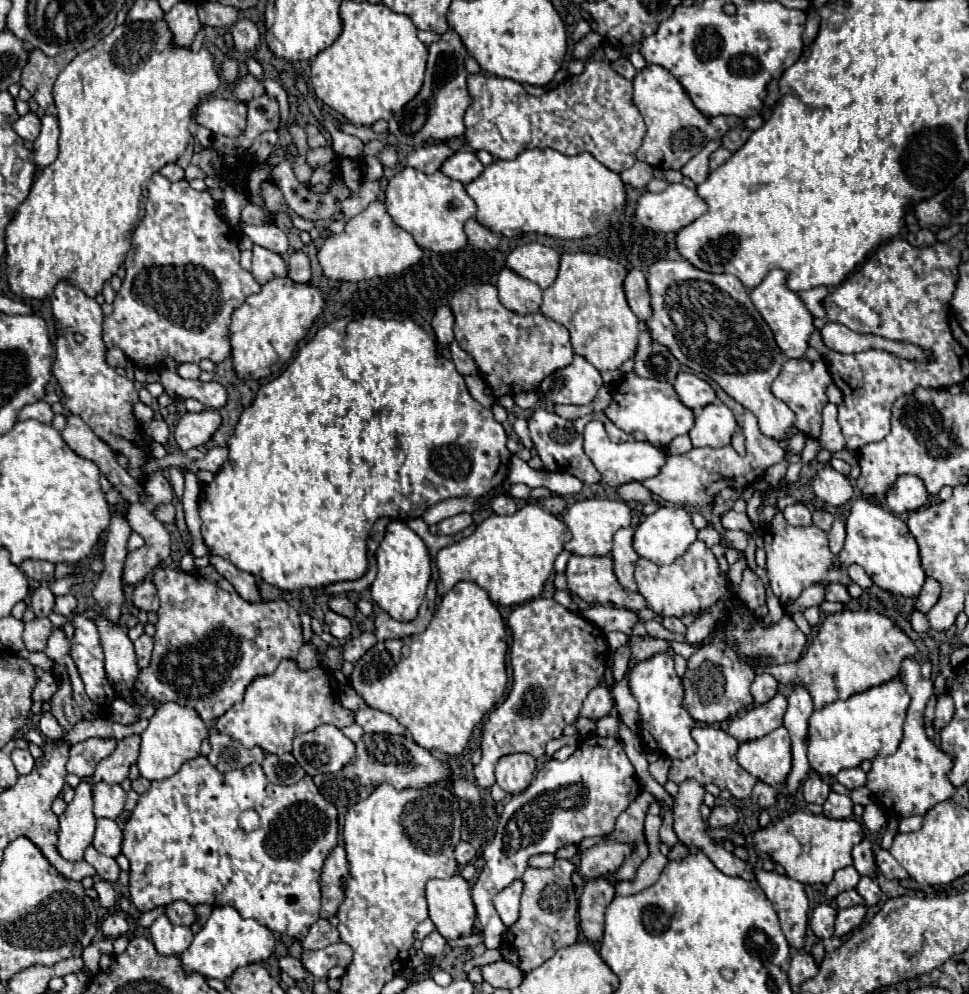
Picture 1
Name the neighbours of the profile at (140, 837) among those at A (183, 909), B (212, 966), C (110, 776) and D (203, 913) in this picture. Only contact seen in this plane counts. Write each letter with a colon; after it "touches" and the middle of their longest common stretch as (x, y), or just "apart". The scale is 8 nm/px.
A: touches (181, 900)
B: touches (244, 916)
C: apart
D: touches (205, 904)

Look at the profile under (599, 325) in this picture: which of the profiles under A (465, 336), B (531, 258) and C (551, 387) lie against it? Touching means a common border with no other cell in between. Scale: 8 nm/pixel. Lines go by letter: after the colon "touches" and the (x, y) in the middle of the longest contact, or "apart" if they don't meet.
A: touches (563, 326)
B: touches (557, 273)
C: touches (589, 362)

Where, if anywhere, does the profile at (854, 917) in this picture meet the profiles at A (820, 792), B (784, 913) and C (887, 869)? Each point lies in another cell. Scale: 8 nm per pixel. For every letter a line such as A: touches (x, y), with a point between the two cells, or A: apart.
A: apart
B: apart
C: apart

